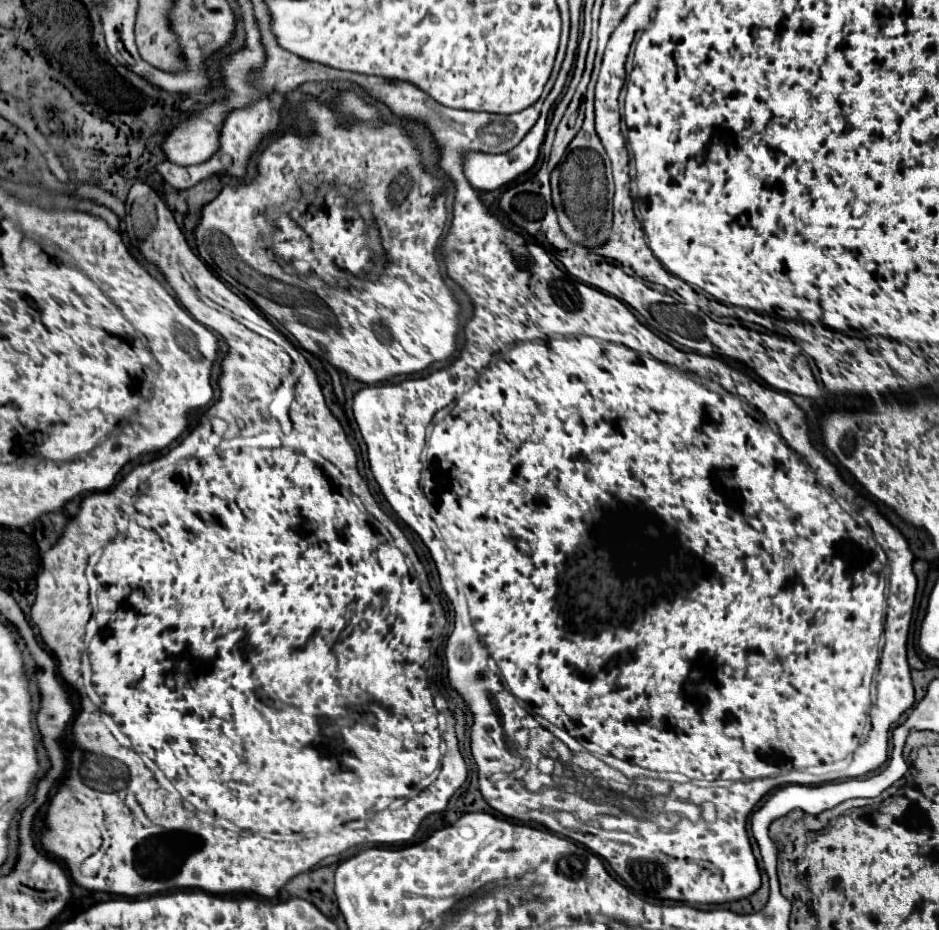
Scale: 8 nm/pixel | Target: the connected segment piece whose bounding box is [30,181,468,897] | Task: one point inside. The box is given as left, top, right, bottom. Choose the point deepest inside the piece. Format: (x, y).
(263, 609)

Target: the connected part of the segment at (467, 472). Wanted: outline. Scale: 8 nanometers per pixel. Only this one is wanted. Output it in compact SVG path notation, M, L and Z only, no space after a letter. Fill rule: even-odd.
M269 31L261 33L261 43L265 49L265 63L259 69L249 71L249 81L259 91L257 101L251 103L249 107L227 113L219 135L219 149L213 153L211 159L187 167L171 161L161 161L155 167L155 171L169 185L177 189L189 189L213 173L243 177L247 159L257 149L259 141L279 127L285 91L291 91L305 81L359 83L375 99L383 101L395 115L407 115L421 121L429 121L431 131L443 149L441 167L447 173L447 177L451 177L457 183L457 199L453 205L455 217L453 217L453 227L447 239L443 241L443 253L445 253L449 277L455 279L471 295L475 303L473 319L469 319L465 325L465 339L467 339L465 349L449 367L439 369L429 377L407 379L397 385L365 387L354 395L352 409L357 425L363 433L363 439L367 443L371 471L381 487L381 493L385 495L389 505L397 511L397 515L429 547L429 553L439 571L442 590L454 607L455 627L447 639L445 660L451 685L463 695L475 717L475 723L471 727L471 753L479 769L479 789L483 799L495 811L503 813L509 819L525 821L525 823L535 821L561 837L573 839L589 847L593 853L597 853L611 865L611 869L625 881L625 885L637 897L645 901L655 903L661 899L673 899L687 903L729 903L753 895L761 885L761 873L745 831L745 819L755 809L757 801L761 801L761 797L765 797L771 789L789 783L819 785L851 779L851 777L863 777L875 771L885 763L889 727L897 723L899 717L915 703L911 669L907 663L907 635L909 635L911 613L915 603L917 579L913 575L913 567L911 567L913 553L907 541L875 509L875 505L871 505L865 497L861 497L839 475L839 471L831 463L823 465L827 459L811 443L805 413L793 403L793 399L787 393L775 391L773 387L763 385L751 379L749 375L745 375L743 371L733 369L727 363L717 361L713 357L703 357L697 353L685 353L675 349L671 343L659 339L646 325L639 323L635 315L627 309L627 305L623 305L619 299L611 295L605 295L595 287L589 287L569 277L551 261L551 255L539 243L535 243L531 237L525 237L519 231L509 229L507 223L497 213L489 211L483 205L479 191L463 175L465 153L511 151L535 125L543 99L539 99L535 105L519 113L503 115L503 129L501 129L501 115L451 109L439 105L433 97L429 97L425 91L421 91L419 87L407 81L389 81L377 75L347 73L347 71L329 69L327 65L317 65L313 61L301 61L301 57L293 57L293 53L285 53L285 49L281 49L273 41L273 35ZM699 379L713 381L713 391L703 387ZM405 401L409 401L409 407L403 407ZM783 437L793 437L793 445L791 443L787 445ZM846 501L849 505L857 505L857 515L861 515L869 527L859 526L847 511L843 511L843 506L847 506ZM651 517L661 517L661 521L659 523L649 521ZM865 534L875 535L877 546L874 549L874 556L878 561L873 559L871 551L865 551L857 541L857 539L865 539ZM881 567L889 583L886 617L885 579L881 577ZM883 623L885 623L886 643L881 651L879 669L875 669ZM707 675L709 675L709 709L705 705ZM525 706L531 707L535 711L533 714L541 715L555 727L565 729L583 747L587 747L587 751L606 753L606 768L610 774L606 777L606 781L603 781L604 788L595 783L592 774L587 770L588 765L571 765L572 761L567 762L567 756L557 756L558 760L564 760L565 765L560 763L559 785L555 785L553 781L555 779L549 777L551 775L543 775L545 773L539 772L537 768L539 759L548 757L543 756L542 752L544 749L546 749L544 752L550 751L550 745L555 737L550 731L541 727L533 715L525 711L526 708L523 708ZM704 802L711 802L716 808L716 819L712 823L700 819L701 804Z

